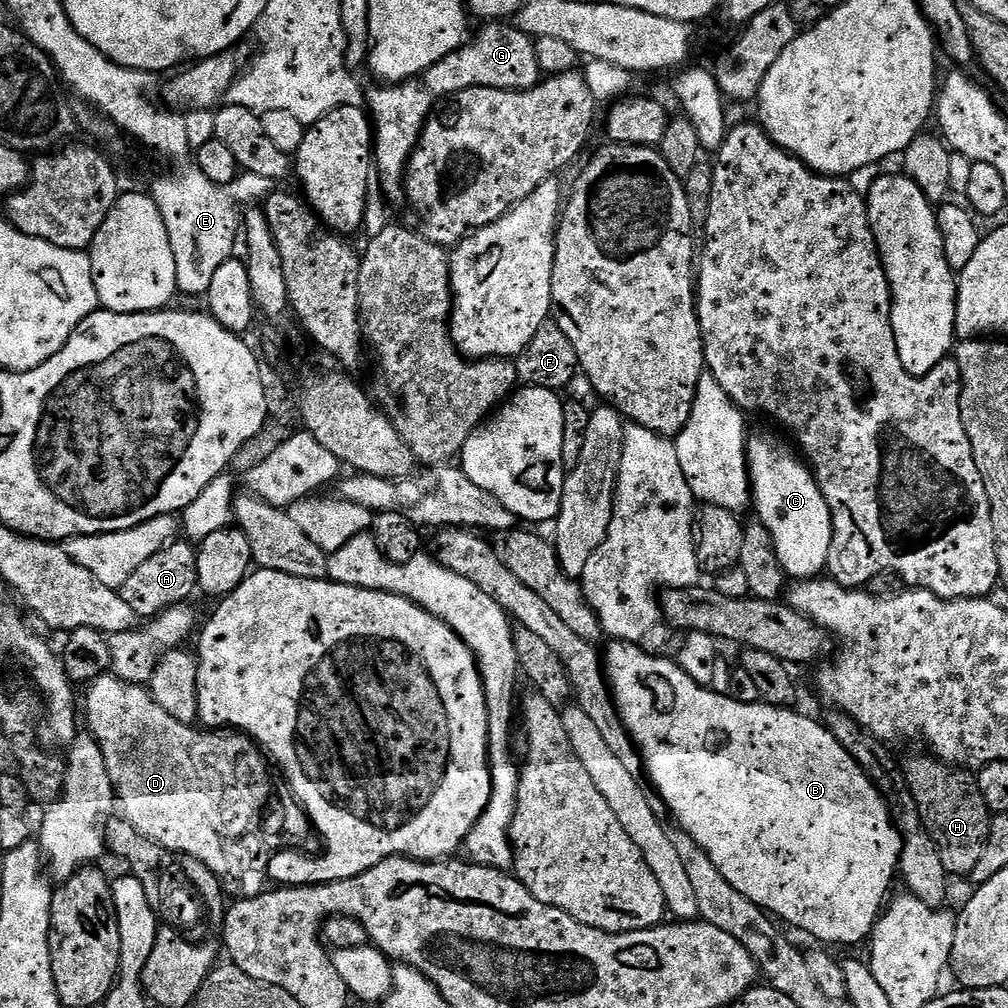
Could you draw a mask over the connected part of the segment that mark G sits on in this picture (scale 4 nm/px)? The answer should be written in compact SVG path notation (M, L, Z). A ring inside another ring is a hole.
M488 22L483 27L484 29L477 34L476 41L474 41L474 36L474 39L465 43L463 48L459 48L457 52L451 52L446 58L442 58L442 62L430 66L420 76L405 80L403 84L381 87L384 89L381 92L374 93L373 96L371 93L370 120L374 125L374 172L378 180L380 176L380 184L384 187L384 192L390 199L401 201L405 199L408 160L420 143L420 135L424 132L424 125L427 124L428 117L433 115L434 109L441 103L439 100L443 96L453 95L452 97L455 97L457 94L473 88L523 90L533 88L540 83L542 73L538 64L536 40L533 37L526 35L508 22Z

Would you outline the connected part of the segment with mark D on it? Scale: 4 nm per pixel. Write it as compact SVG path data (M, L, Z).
M105 674L93 680L87 685L88 692L88 728L87 731L98 742L102 754L106 758L106 774L110 774L110 782L116 791L118 801L118 812L123 819L138 830L138 834L146 834L154 842L158 842L169 854L179 854L198 858L198 862L206 862L206 867L214 870L218 882L224 887L225 893L229 897L245 900L254 898L265 891L268 879L269 853L264 853L264 844L260 841L260 819L264 816L264 807L268 804L268 799L274 796L274 779L268 773L269 761L265 753L261 751L255 740L247 734L241 734L236 730L201 730L191 724L178 722L178 718L170 718L162 706L153 698L151 691L145 685L131 684L128 680L121 680L119 676Z

